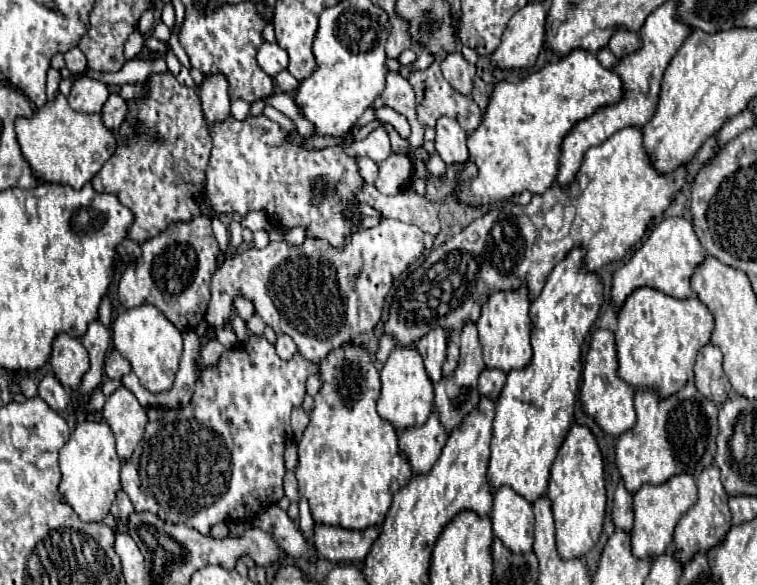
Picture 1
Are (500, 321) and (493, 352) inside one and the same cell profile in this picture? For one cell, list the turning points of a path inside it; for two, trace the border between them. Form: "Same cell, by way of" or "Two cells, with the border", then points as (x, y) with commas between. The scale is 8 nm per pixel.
Same cell, by way of (496, 337)

